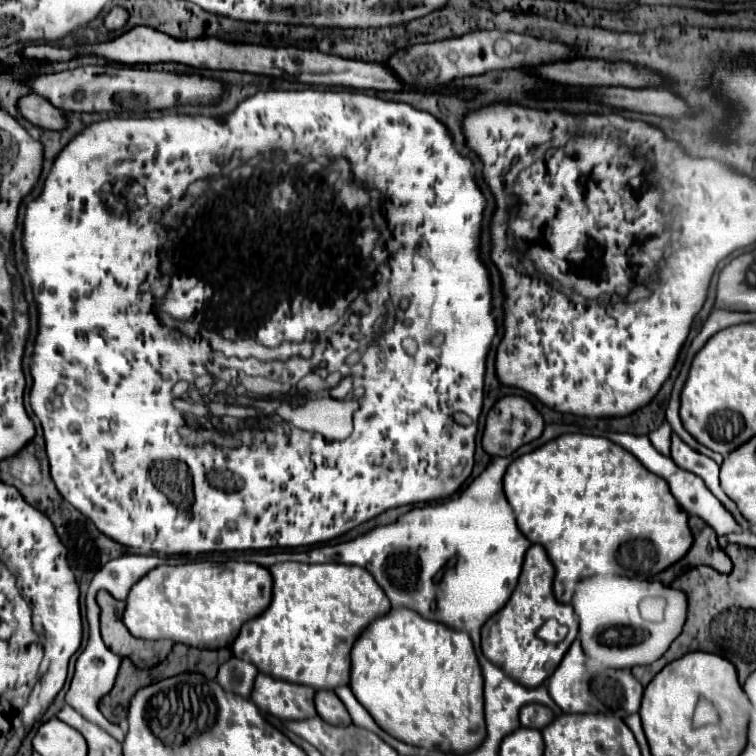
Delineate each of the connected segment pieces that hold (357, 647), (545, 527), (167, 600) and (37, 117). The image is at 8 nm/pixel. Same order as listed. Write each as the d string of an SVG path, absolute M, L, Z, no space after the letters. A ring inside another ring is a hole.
M391 608L361 630L351 650L349 686L373 720L401 742L465 754L467 750L477 748L485 738L483 676L469 634L427 620L409 608Z
M563 434L539 450L513 460L503 478L505 496L515 512L519 530L533 542L541 544L553 566L555 598L563 604L571 602L579 580L601 574L617 574L635 580L653 580L659 572L681 560L693 544L687 526L687 512L671 496L667 482L649 472L633 454L607 438L587 434Z
M231 562L231 570L223 566L159 566L147 576L143 576L137 584L131 586L127 596L127 606L123 612L123 624L135 638L143 640L161 640L169 638L173 642L183 642L195 648L225 648L231 646L239 628L245 620L259 616L271 602L271 586L273 578L267 568L253 562Z
M29 94L17 100L17 110L25 120L29 120L35 126L49 128L49 130L61 130L65 126L63 112L59 108L53 108L49 100L43 100L37 94Z

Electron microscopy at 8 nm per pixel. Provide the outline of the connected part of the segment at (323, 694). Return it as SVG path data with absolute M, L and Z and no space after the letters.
M331 690L315 692L315 708L317 708L317 714L323 720L327 720L329 724L339 724L339 726L351 724L351 718L349 718L343 702Z

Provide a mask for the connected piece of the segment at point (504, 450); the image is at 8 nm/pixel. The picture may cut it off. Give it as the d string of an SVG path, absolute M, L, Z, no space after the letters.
M517 394L505 396L493 406L489 414L489 422L485 424L483 432L483 448L491 456L511 456L523 444L529 444L535 438L539 438L543 434L543 426L545 426L543 416L535 410L535 406L527 398Z

